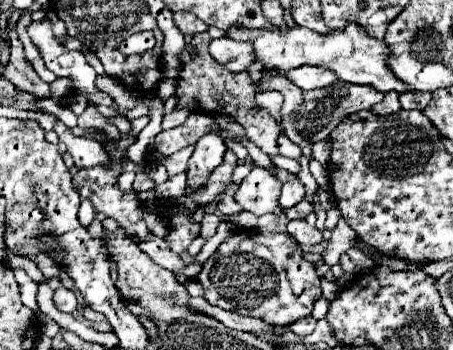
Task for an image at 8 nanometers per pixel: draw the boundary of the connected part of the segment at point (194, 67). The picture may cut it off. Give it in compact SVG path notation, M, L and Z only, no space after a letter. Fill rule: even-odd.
M197 34L193 36L193 40L185 46L185 50L181 52L179 60L181 60L181 72L177 76L177 90L175 96L177 100L177 108L185 108L191 112L203 112L203 114L225 114L231 116L237 124L241 124L245 128L247 138L257 144L263 152L277 154L277 136L281 134L275 118L271 118L271 114L257 106L255 102L255 94L257 92L265 92L265 90L279 90L285 96L285 102L281 108L281 116L291 114L291 110L295 108L295 104L299 104L303 98L303 90L297 88L295 84L291 84L289 80L285 80L285 76L265 76L259 82L253 82L249 72L231 72L227 68L223 68L211 54L209 54L209 34ZM191 52L197 52L195 56L191 56Z

